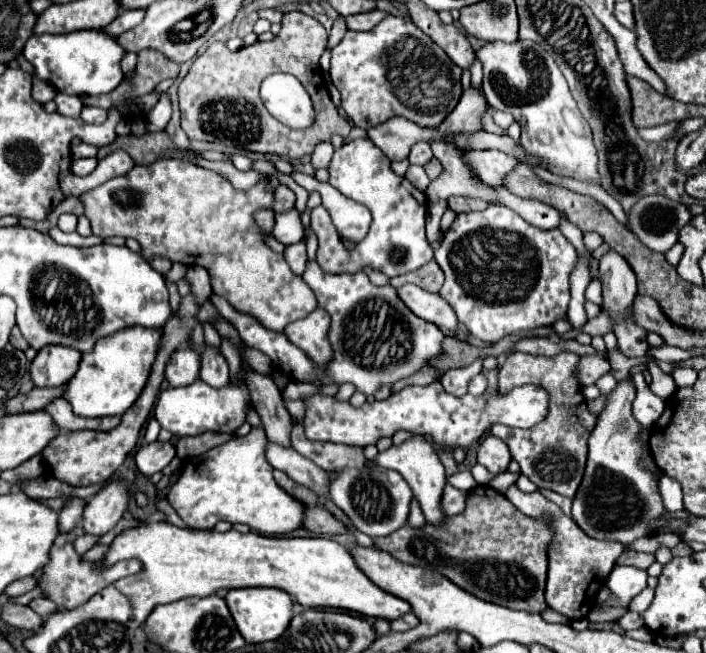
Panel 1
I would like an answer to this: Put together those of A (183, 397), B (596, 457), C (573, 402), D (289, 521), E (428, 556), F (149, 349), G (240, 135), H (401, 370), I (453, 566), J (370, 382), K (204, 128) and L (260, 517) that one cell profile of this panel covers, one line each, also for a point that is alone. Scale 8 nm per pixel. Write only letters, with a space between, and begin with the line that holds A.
A
B
C
D L
E I
F
G K
H J

